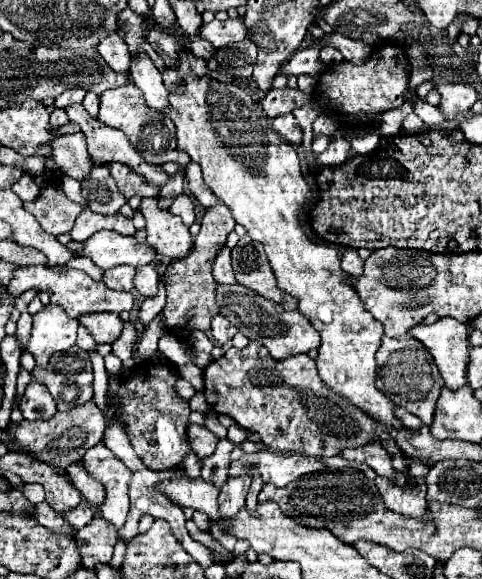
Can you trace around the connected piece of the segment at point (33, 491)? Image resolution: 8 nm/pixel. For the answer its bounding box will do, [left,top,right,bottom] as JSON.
[23,484,43,506]

